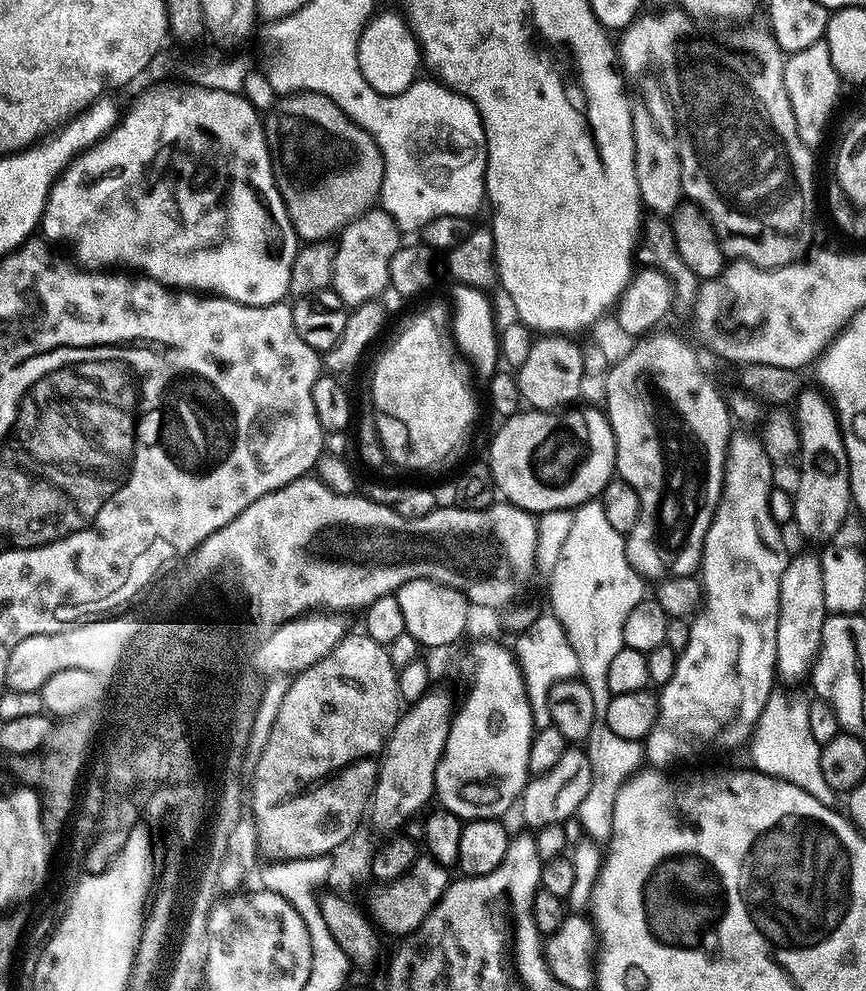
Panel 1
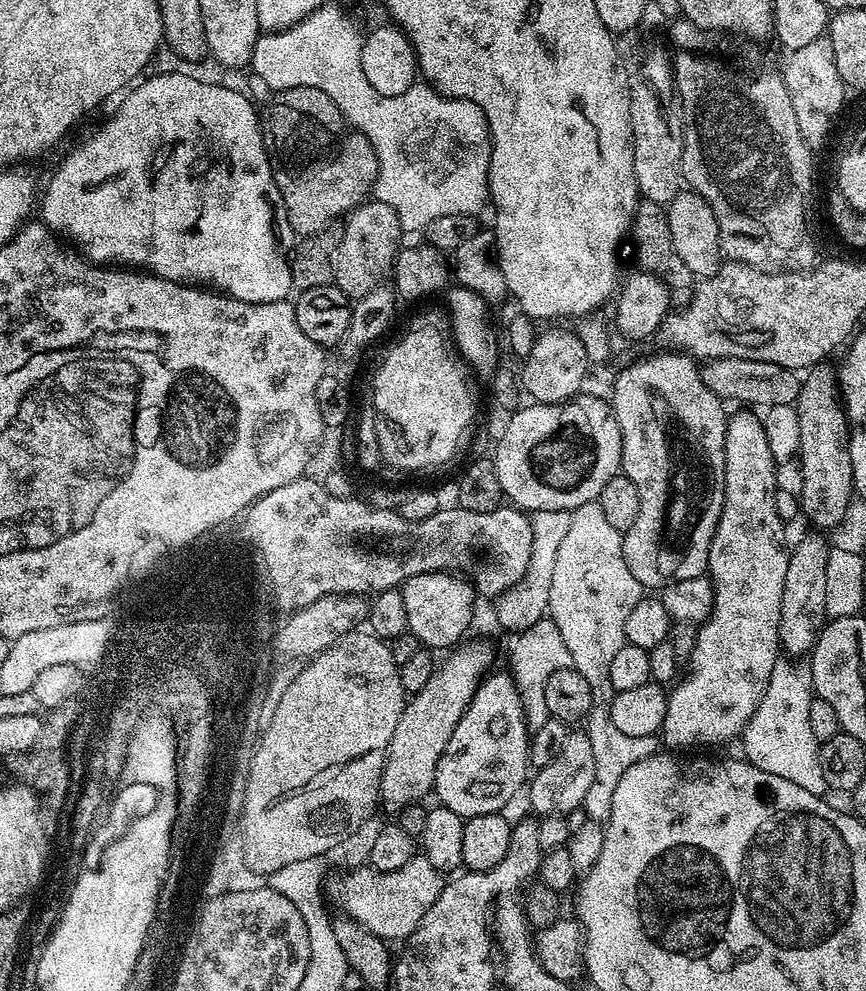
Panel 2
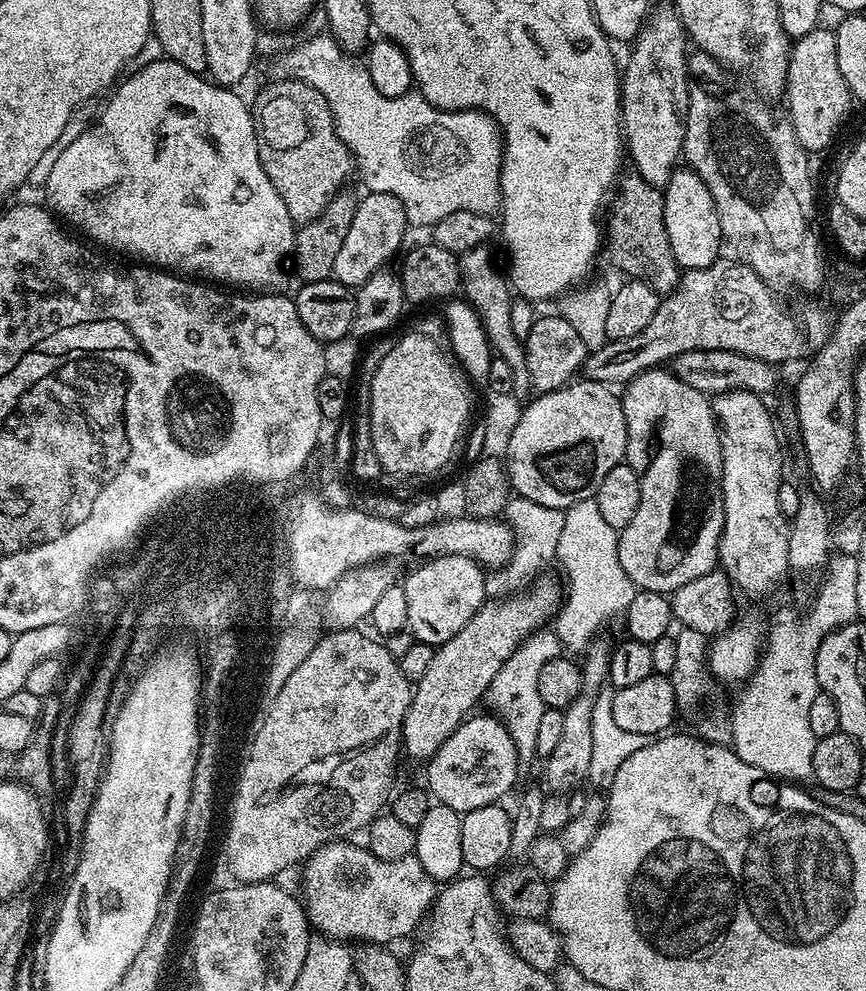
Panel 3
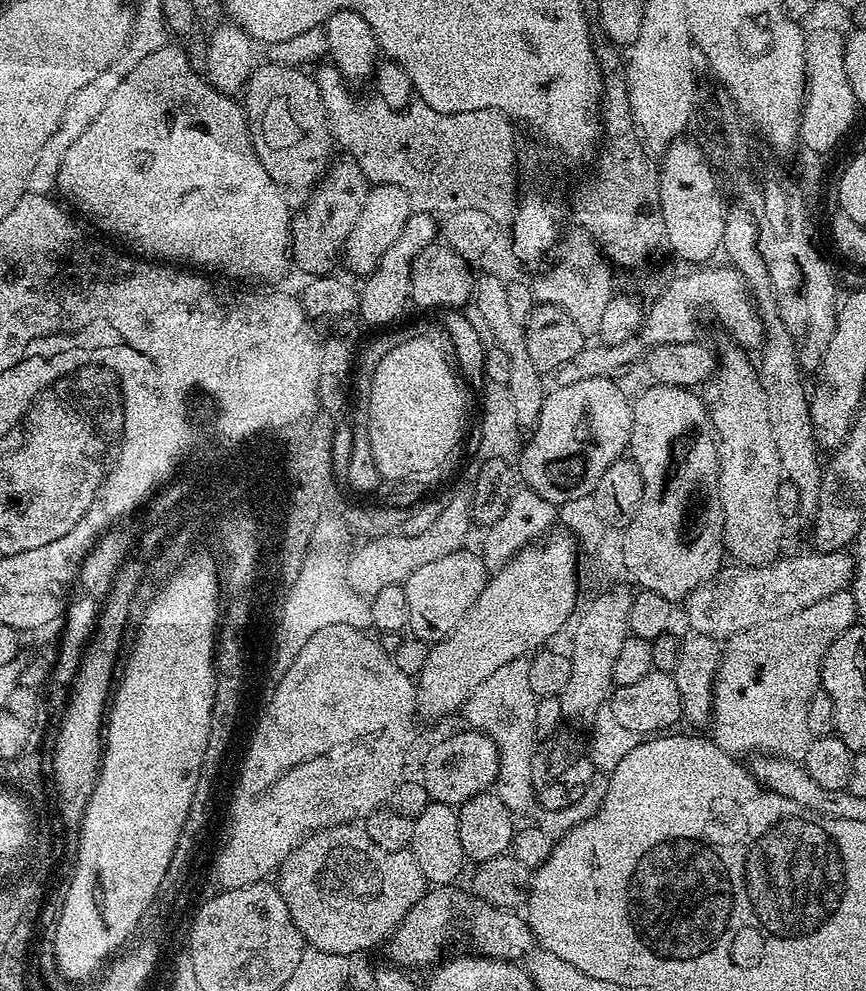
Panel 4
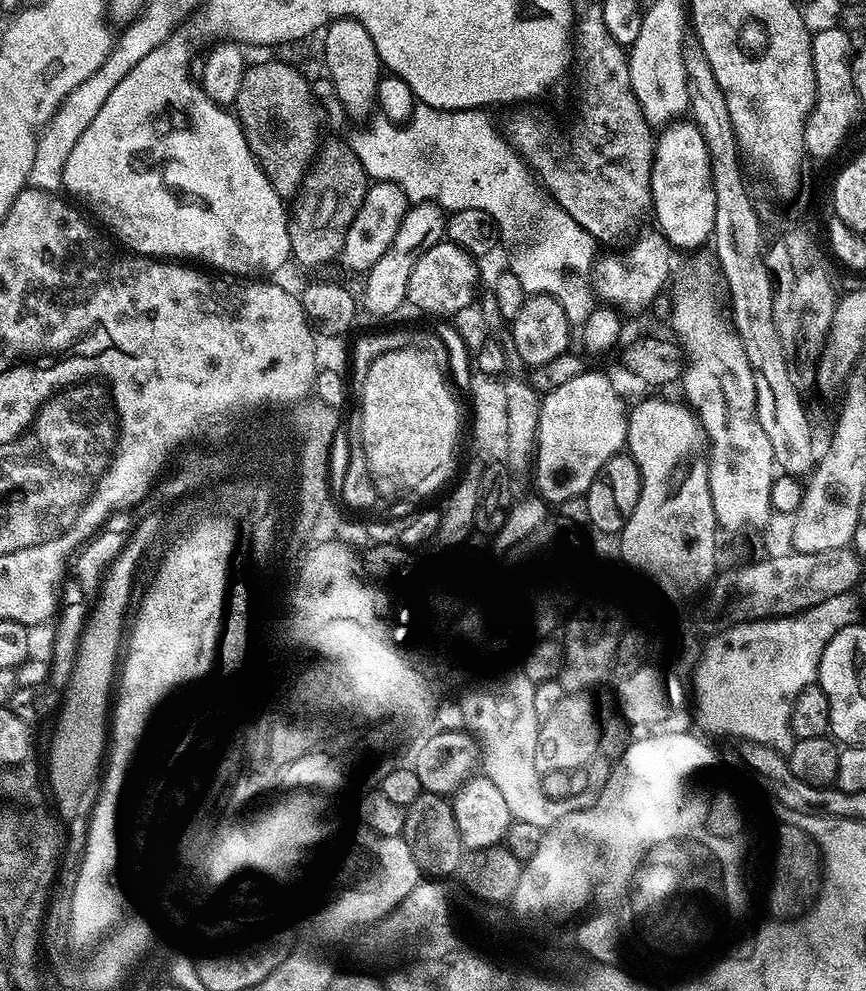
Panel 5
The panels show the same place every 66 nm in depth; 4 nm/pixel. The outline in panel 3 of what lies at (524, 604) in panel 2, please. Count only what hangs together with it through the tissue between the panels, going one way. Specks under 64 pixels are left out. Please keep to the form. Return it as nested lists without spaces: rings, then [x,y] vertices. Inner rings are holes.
[[[513,495],[506,509],[506,523],[514,537],[512,556],[508,563],[493,575],[496,577],[492,576],[486,580],[487,595],[492,598],[504,598],[531,585],[547,569],[544,567],[556,560],[558,538],[562,538],[563,521],[564,509],[542,506],[538,502],[530,502],[530,498]],[[548,628],[537,629],[506,660],[502,670],[498,672],[492,680],[492,685],[485,692],[485,705],[488,704],[491,707],[489,709],[500,717],[508,728],[521,761],[528,762],[528,759],[536,756],[535,739],[538,738],[538,727],[545,709],[541,694],[538,692],[539,671],[546,666],[546,662],[561,655],[561,652],[562,645],[555,631]]]

